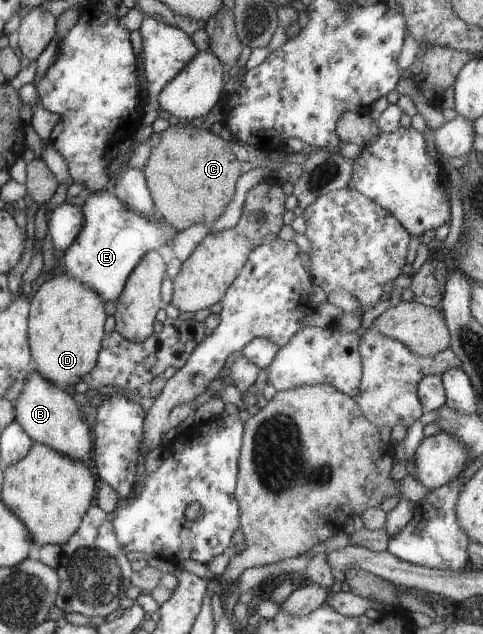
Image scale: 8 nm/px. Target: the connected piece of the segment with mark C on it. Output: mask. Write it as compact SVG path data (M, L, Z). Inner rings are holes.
M179 122L169 125L160 134L159 142L151 147L149 157L141 170L157 216L177 232L185 230L193 223L213 223L233 199L235 183L240 176L239 161L231 151L230 141L223 141L198 123Z

